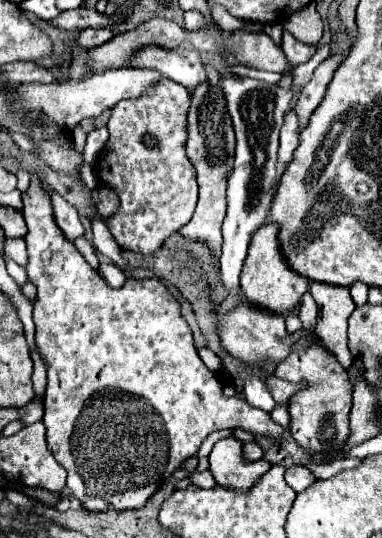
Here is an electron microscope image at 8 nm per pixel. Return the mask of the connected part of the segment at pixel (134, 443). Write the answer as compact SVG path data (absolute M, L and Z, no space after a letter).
M32 176L30 182L30 190L28 194L24 194L24 220L28 226L28 234L26 234L26 246L28 246L28 278L36 284L38 288L38 296L34 302L34 324L36 324L36 346L46 362L48 368L48 386L46 386L46 394L44 394L44 426L46 426L46 438L48 438L48 448L54 454L54 458L58 460L60 466L64 466L64 470L68 472L68 490L74 498L78 498L82 502L84 508L94 510L94 512L106 512L106 510L132 510L132 508L142 508L146 504L146 500L182 466L184 460L188 460L190 456L196 456L200 450L202 440L214 432L214 430L224 430L224 428L242 428L248 430L252 434L260 434L260 436L268 436L268 438L280 438L284 428L280 424L276 424L268 412L262 412L250 404L246 404L246 400L232 396L226 398L222 394L222 384L218 382L218 378L204 366L204 362L200 360L194 340L192 340L192 332L188 328L188 324L184 322L182 314L180 314L180 304L178 300L172 296L172 292L156 278L152 280L136 280L136 278L128 278L126 284L122 288L110 288L102 276L90 268L90 264L80 256L80 252L74 248L72 242L68 242L62 232L56 228L54 222L54 214L52 214L52 202L48 192L44 190L44 186L40 184L42 180L38 176Z

